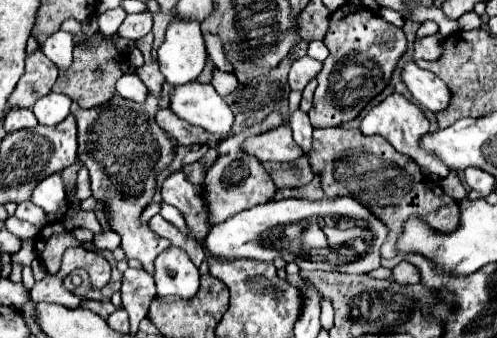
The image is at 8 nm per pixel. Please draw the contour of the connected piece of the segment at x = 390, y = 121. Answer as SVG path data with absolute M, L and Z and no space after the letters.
M394 93L394 95L386 97L378 107L370 109L370 111L364 115L364 119L362 119L360 131L362 131L364 135L382 135L386 141L392 143L392 147L394 147L396 151L412 157L412 159L414 159L424 171L428 171L428 173L438 173L440 177L446 177L446 175L450 173L450 169L448 169L436 155L432 155L430 151L424 151L422 147L418 147L422 135L426 135L426 133L430 131L430 121L426 119L424 111L422 111L418 105L414 105L412 101L408 101L404 95Z

